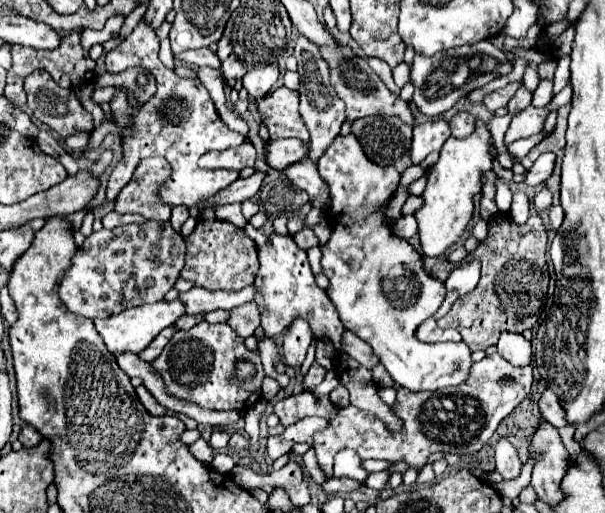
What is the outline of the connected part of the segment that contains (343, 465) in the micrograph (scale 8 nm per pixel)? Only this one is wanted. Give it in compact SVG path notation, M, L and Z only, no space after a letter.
M342 449L336 455L336 477L352 477L352 479L366 479L366 471L360 467L360 461L352 449Z

